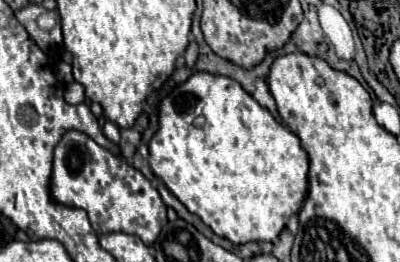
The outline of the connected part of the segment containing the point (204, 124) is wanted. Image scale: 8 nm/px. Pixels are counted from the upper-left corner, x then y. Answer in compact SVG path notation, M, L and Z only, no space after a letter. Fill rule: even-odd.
M194 72L186 82L176 84L168 96L164 96L158 104L158 130L152 136L150 144L150 168L152 172L162 178L162 182L168 186L168 190L192 212L196 214L206 226L210 226L218 236L228 238L232 244L246 244L246 242L258 242L258 240L276 240L278 234L286 228L288 218L298 210L300 202L304 200L306 194L306 178L308 178L308 154L302 150L300 140L296 134L292 134L288 128L284 128L266 108L262 108L236 80L228 78L228 76L216 76L210 72Z

